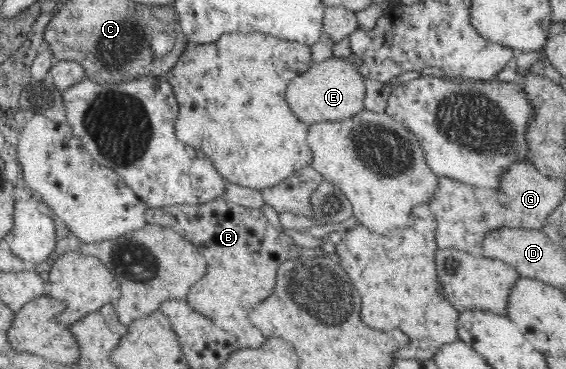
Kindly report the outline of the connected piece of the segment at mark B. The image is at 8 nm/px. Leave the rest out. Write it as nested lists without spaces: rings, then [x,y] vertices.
[[[222,196],[204,204],[147,208],[145,222],[160,226],[170,223],[174,231],[193,243],[206,258],[206,273],[190,287],[186,300],[194,311],[234,334],[241,347],[261,347],[267,339],[248,319],[248,309],[264,301],[274,291],[280,263],[296,257],[327,256],[321,247],[301,248],[282,229],[278,233],[261,209],[240,206]]]

